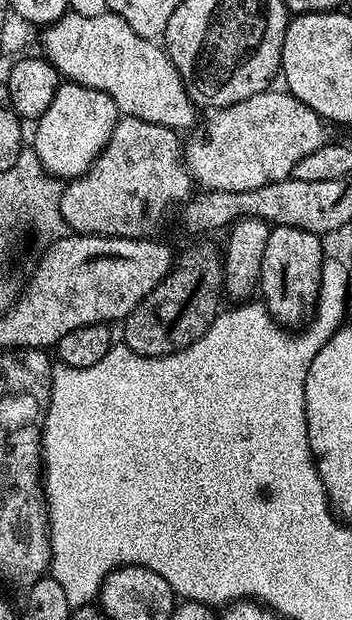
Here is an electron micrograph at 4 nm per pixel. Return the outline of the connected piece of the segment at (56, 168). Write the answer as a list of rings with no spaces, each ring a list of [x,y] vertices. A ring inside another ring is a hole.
[[[64,82],[61,83],[58,94],[54,94],[54,102],[50,102],[46,114],[42,114],[40,119],[35,121],[34,128],[36,128],[36,133],[33,136],[31,133],[30,147],[37,152],[41,165],[48,176],[52,178],[61,176],[61,181],[64,182],[75,180],[96,161],[98,154],[102,154],[102,150],[114,130],[117,119],[118,113],[114,102],[106,94],[81,84]]]

